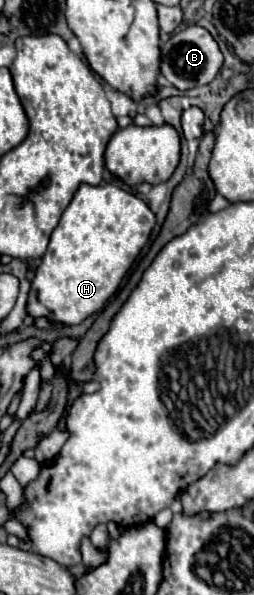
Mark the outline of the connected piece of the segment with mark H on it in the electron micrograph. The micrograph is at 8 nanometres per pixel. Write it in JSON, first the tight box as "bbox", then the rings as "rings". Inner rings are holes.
{"bbox":[26,184,156,326],"rings":[[[82,184],[74,194],[70,206],[64,210],[60,224],[52,232],[48,250],[36,268],[32,290],[26,304],[28,314],[32,318],[48,318],[48,322],[52,324],[60,322],[62,326],[74,326],[92,316],[94,312],[100,312],[106,306],[106,302],[119,291],[123,278],[136,262],[142,246],[148,242],[154,222],[156,218],[150,212],[150,208],[130,192],[114,184]]]}

